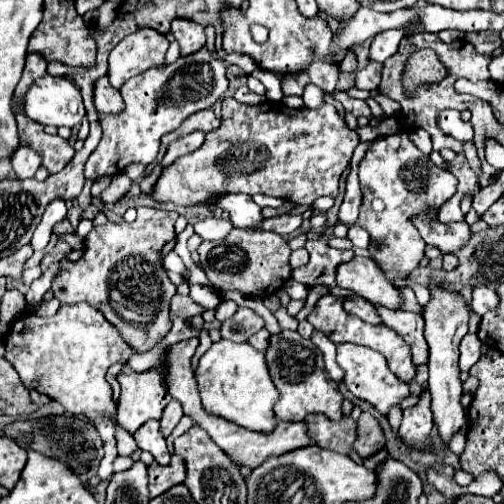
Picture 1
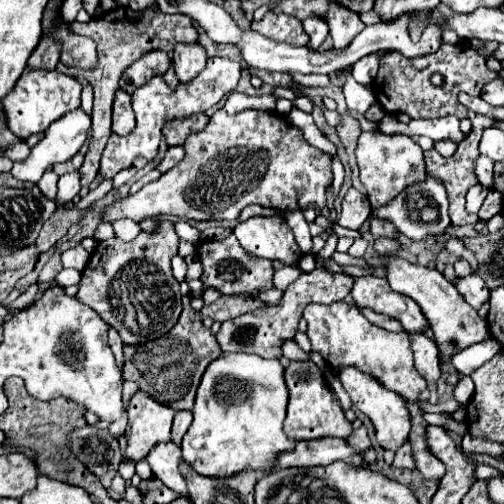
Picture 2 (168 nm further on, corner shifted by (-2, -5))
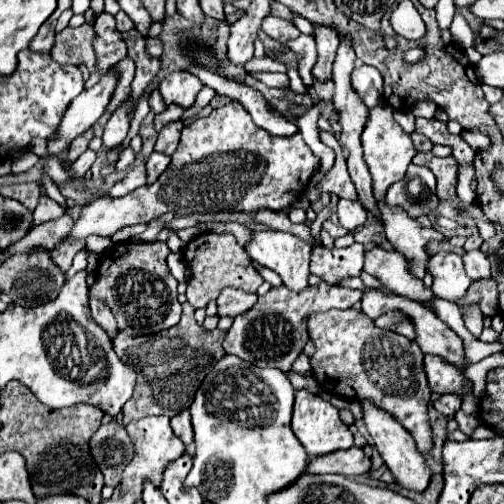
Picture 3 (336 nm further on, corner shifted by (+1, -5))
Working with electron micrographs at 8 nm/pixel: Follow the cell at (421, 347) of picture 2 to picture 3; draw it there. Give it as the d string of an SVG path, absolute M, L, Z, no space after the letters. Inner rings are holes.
M424 354L424 372L430 384L430 390L436 394L460 392L464 394L464 376L460 370L436 354Z

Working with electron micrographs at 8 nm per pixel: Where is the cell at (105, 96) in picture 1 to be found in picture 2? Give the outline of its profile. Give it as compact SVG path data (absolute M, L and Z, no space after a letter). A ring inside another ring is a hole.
M119 90L115 94L115 104L113 104L113 132L125 136L133 128L135 128L135 114L131 108L131 96Z

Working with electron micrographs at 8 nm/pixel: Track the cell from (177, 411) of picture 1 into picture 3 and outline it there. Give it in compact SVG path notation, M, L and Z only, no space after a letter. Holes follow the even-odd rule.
M190 410L180 412L180 416L172 418L172 430L174 434L184 442L190 444L192 442L192 424L190 424Z

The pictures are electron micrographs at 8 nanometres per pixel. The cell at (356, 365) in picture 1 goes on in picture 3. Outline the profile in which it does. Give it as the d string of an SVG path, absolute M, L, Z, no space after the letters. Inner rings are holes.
M360 400L360 406L362 406L362 412L364 412L364 424L366 424L370 436L374 438L374 444L376 444L380 456L384 458L386 466L394 474L396 482L410 488L410 490L422 492L428 486L430 468L426 466L426 460L422 458L422 454L416 450L416 444L414 444L412 436L406 432L406 428L392 414L378 408L372 400Z

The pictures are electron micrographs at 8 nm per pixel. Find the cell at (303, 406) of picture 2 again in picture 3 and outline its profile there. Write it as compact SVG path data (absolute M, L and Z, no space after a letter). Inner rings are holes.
M306 388L296 390L296 400L294 400L294 414L292 414L292 432L308 452L308 456L322 456L334 450L344 450L354 446L352 432L348 426L340 420L338 408L334 408L330 402L320 398L318 394L308 392Z

